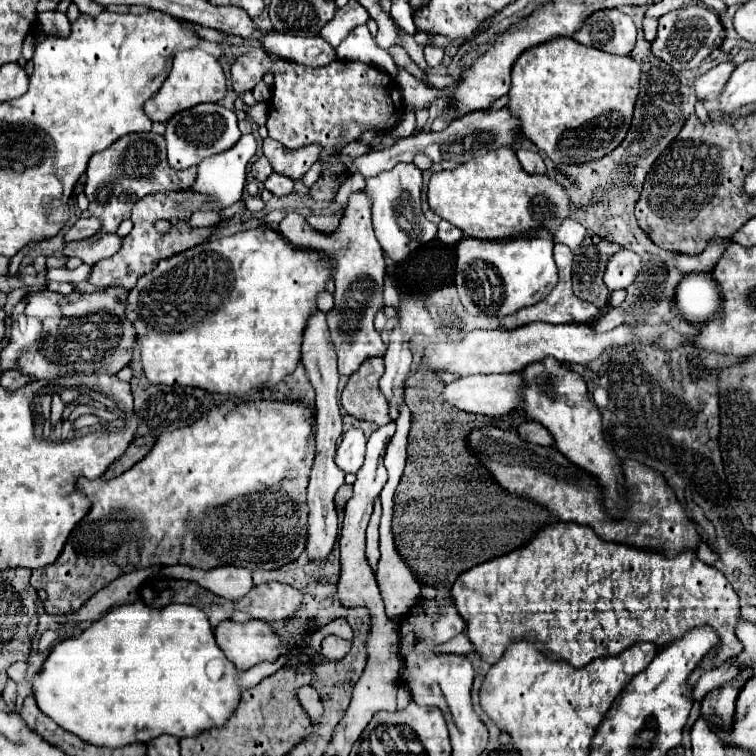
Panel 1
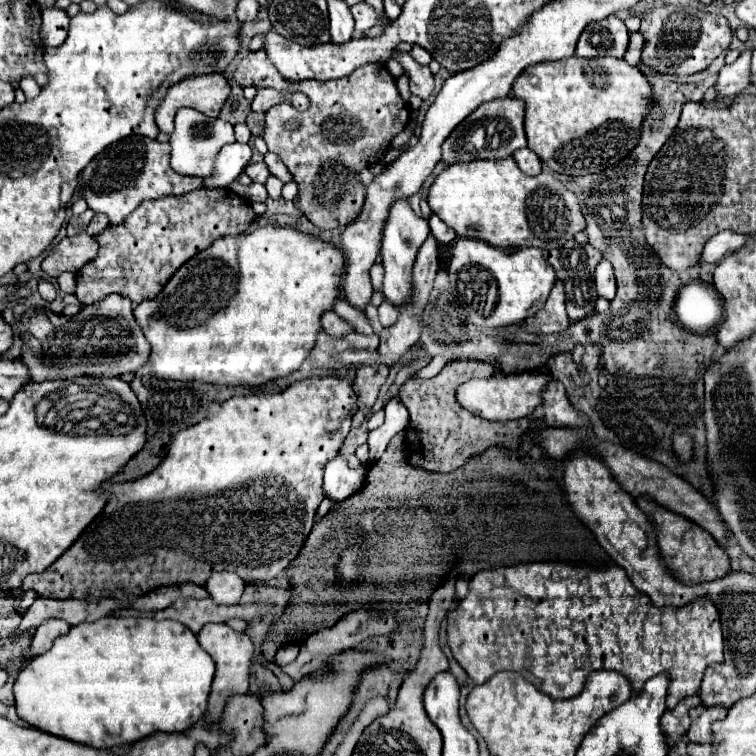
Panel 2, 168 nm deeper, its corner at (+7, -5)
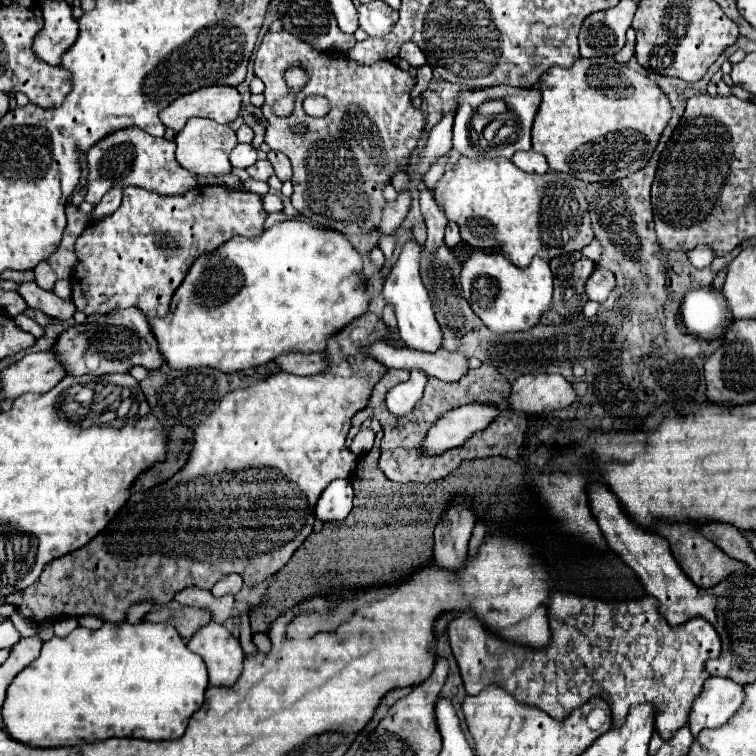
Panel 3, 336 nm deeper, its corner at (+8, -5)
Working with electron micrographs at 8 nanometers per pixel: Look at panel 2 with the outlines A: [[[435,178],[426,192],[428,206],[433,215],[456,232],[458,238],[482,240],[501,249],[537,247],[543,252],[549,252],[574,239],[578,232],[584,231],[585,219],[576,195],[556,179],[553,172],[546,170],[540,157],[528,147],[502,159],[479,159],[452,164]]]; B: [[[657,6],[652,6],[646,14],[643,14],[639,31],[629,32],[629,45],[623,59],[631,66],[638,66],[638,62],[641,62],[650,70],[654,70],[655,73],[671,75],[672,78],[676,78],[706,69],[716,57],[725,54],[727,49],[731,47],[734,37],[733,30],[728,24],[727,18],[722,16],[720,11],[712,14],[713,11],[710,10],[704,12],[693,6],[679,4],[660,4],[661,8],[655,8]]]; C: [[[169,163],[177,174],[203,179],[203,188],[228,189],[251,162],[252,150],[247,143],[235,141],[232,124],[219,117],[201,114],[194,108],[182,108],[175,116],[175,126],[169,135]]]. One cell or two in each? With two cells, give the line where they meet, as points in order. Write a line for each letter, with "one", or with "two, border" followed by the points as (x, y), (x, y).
A: two, border (513, 156), (515, 163), (529, 175), (536, 175), (544, 169)
B: two, border (638, 31), (644, 38), (643, 47), (640, 52), (641, 61)
C: two, border (234, 141), (226, 143), (216, 153), (212, 161), (212, 170), (202, 178)

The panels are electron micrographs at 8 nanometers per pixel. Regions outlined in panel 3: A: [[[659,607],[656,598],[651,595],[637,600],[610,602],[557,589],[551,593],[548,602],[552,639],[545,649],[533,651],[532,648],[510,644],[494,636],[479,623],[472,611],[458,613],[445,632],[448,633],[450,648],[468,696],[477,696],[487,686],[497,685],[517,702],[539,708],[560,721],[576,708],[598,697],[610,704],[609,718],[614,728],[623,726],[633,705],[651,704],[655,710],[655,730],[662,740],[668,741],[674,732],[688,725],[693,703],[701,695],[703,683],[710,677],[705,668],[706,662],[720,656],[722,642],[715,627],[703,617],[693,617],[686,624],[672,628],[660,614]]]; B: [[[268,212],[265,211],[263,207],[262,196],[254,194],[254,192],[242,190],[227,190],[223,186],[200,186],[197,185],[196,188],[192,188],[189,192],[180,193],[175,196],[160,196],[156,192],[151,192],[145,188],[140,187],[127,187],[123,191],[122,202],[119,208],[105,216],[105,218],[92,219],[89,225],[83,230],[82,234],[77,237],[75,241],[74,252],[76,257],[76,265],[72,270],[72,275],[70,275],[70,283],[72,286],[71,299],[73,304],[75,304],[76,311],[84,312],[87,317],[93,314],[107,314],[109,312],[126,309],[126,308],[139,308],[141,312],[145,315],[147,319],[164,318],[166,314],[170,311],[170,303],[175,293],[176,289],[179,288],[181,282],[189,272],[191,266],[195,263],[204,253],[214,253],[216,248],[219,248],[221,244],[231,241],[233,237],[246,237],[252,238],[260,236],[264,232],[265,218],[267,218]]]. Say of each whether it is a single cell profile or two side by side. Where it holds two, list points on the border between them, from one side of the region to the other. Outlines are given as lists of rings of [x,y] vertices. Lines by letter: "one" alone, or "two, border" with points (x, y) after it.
A: one
B: one

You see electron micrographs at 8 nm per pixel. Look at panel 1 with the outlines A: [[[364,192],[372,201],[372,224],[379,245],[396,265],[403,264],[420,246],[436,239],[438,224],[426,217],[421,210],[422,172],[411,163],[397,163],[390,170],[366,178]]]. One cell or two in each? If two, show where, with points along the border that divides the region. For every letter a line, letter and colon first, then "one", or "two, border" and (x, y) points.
A: one

